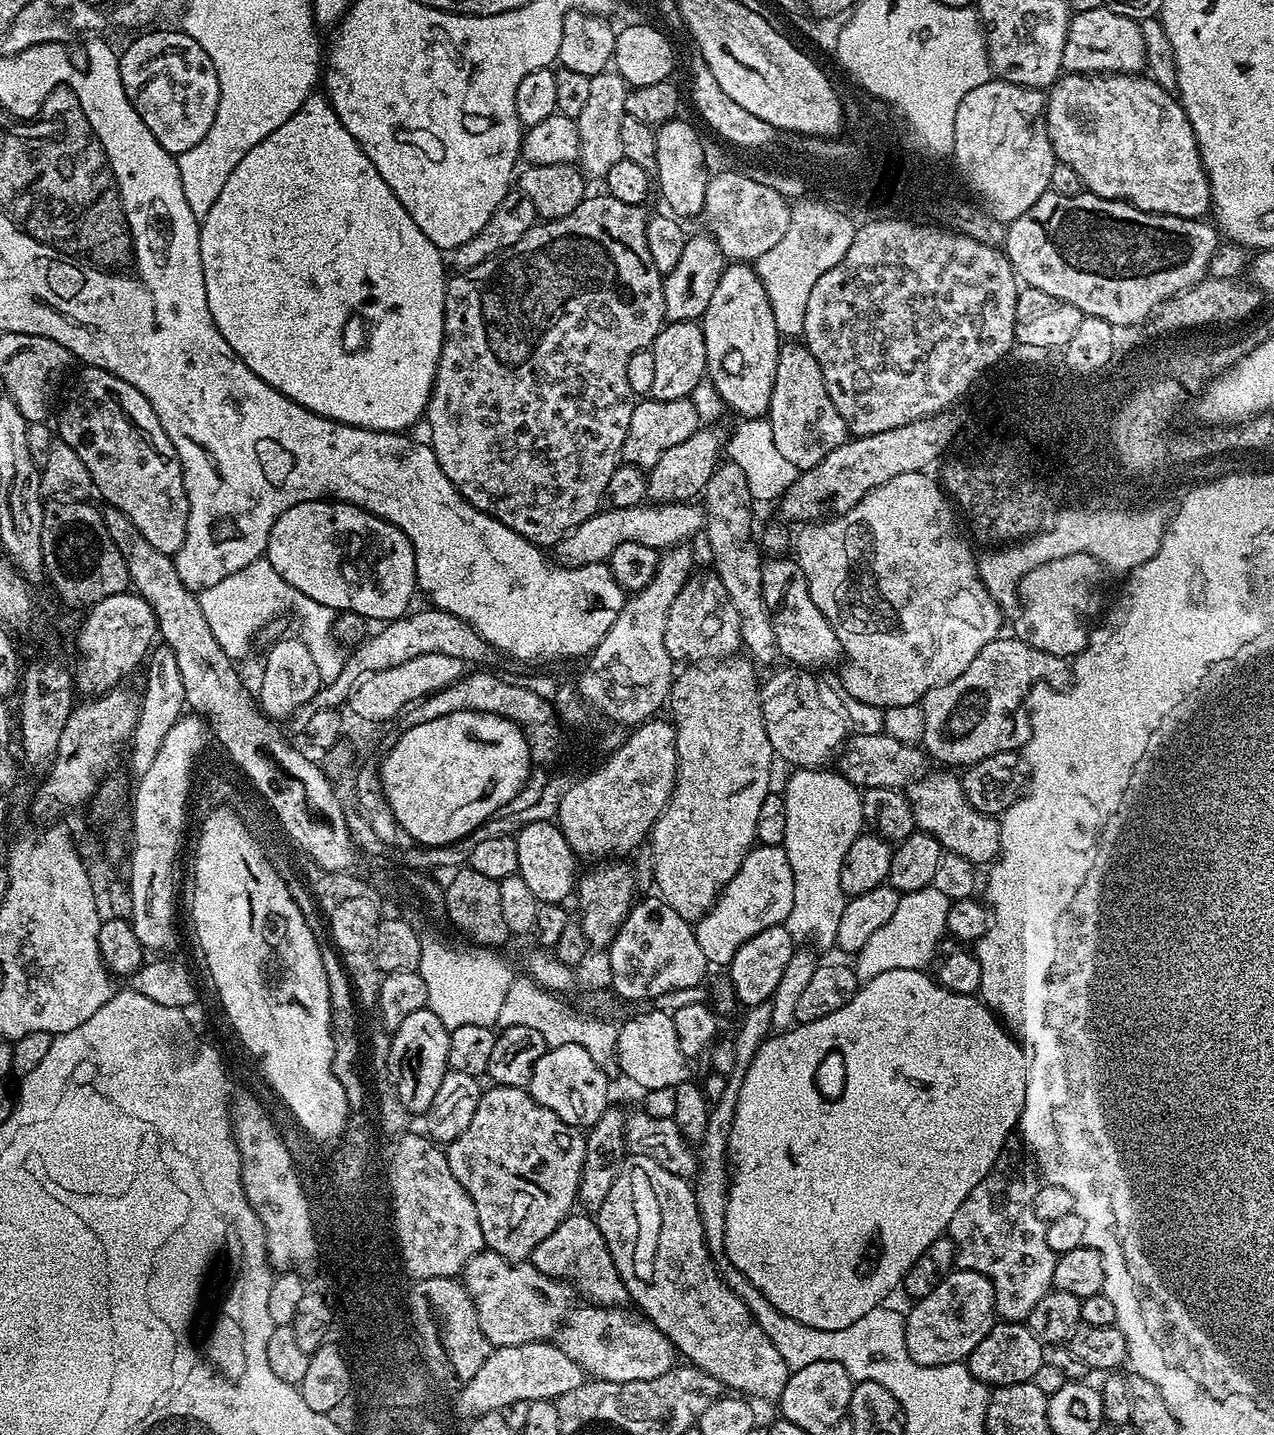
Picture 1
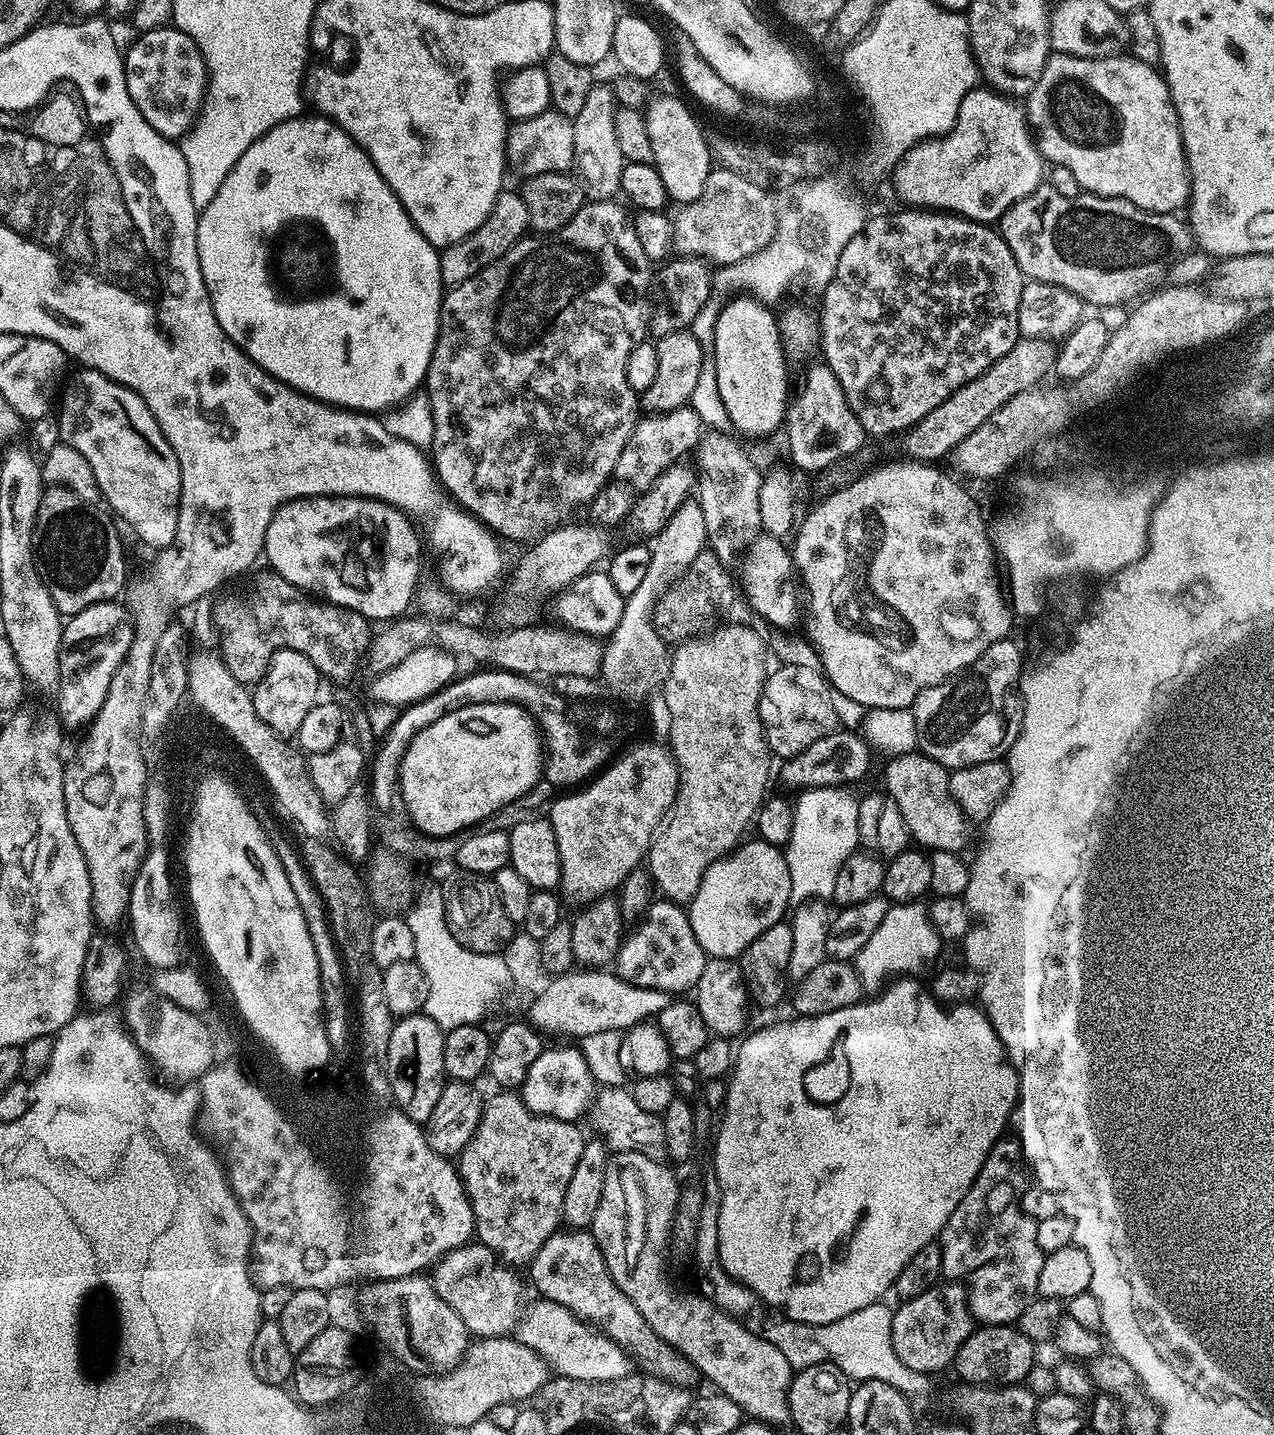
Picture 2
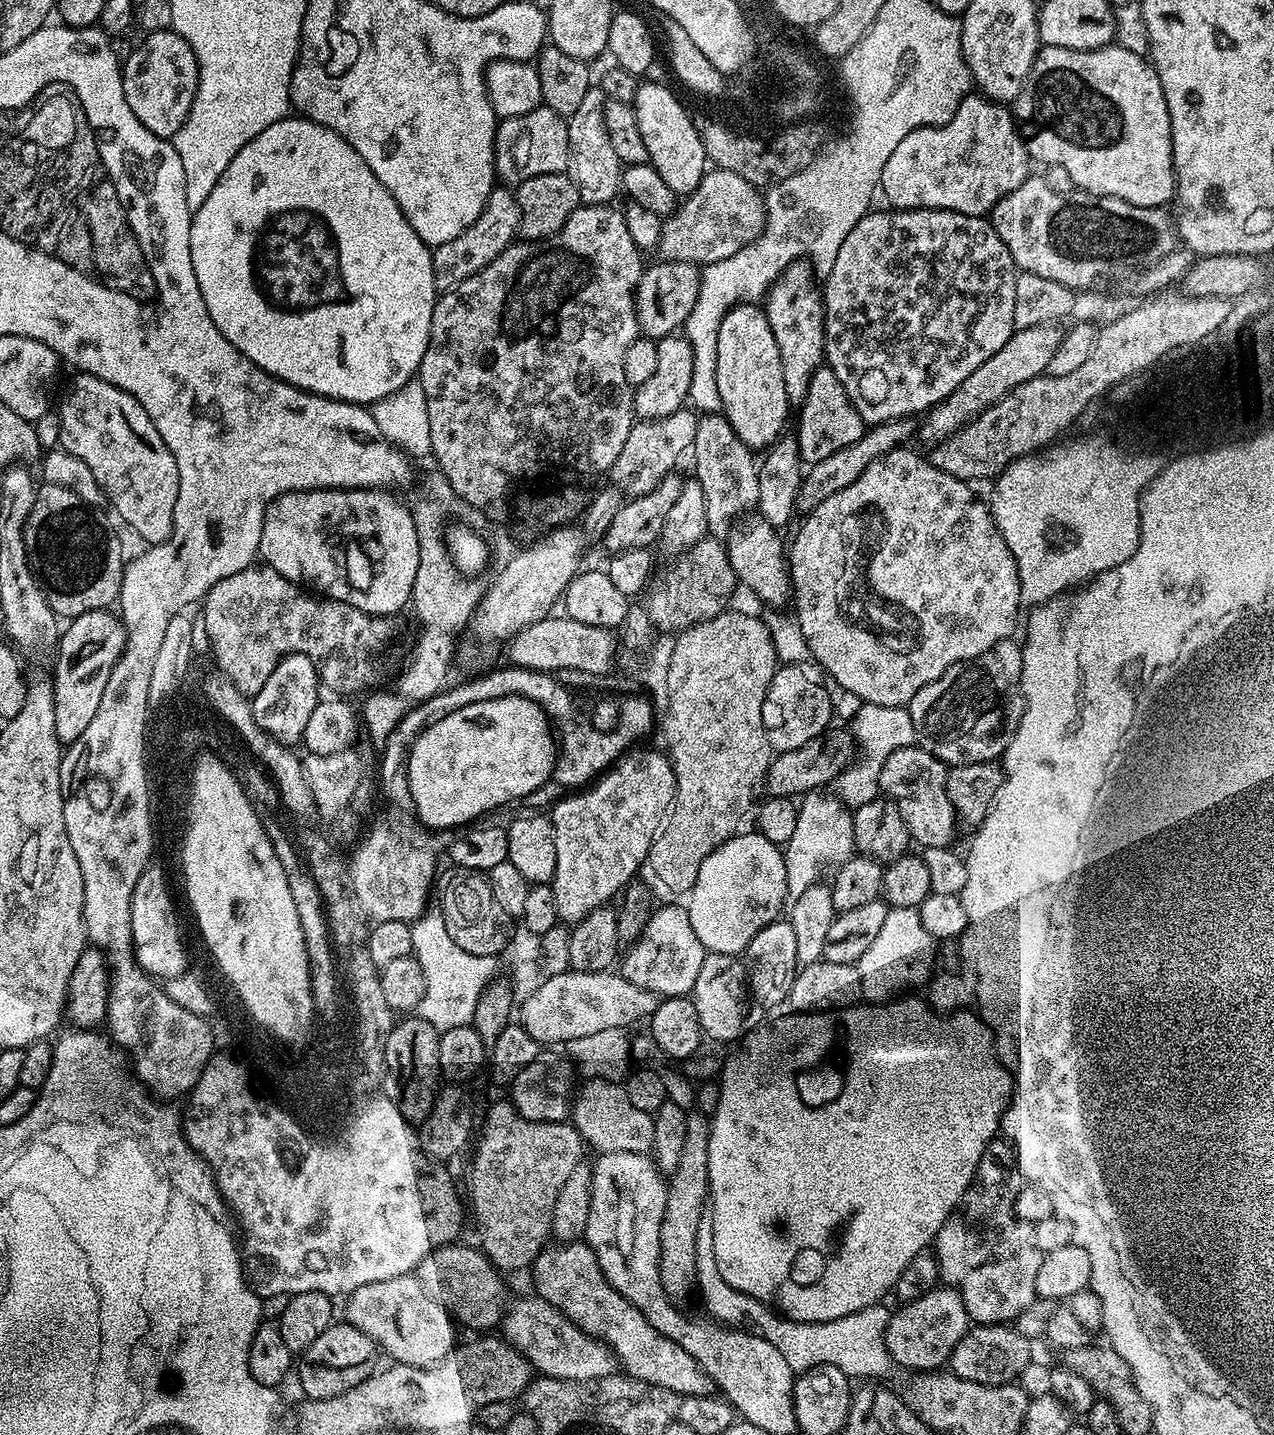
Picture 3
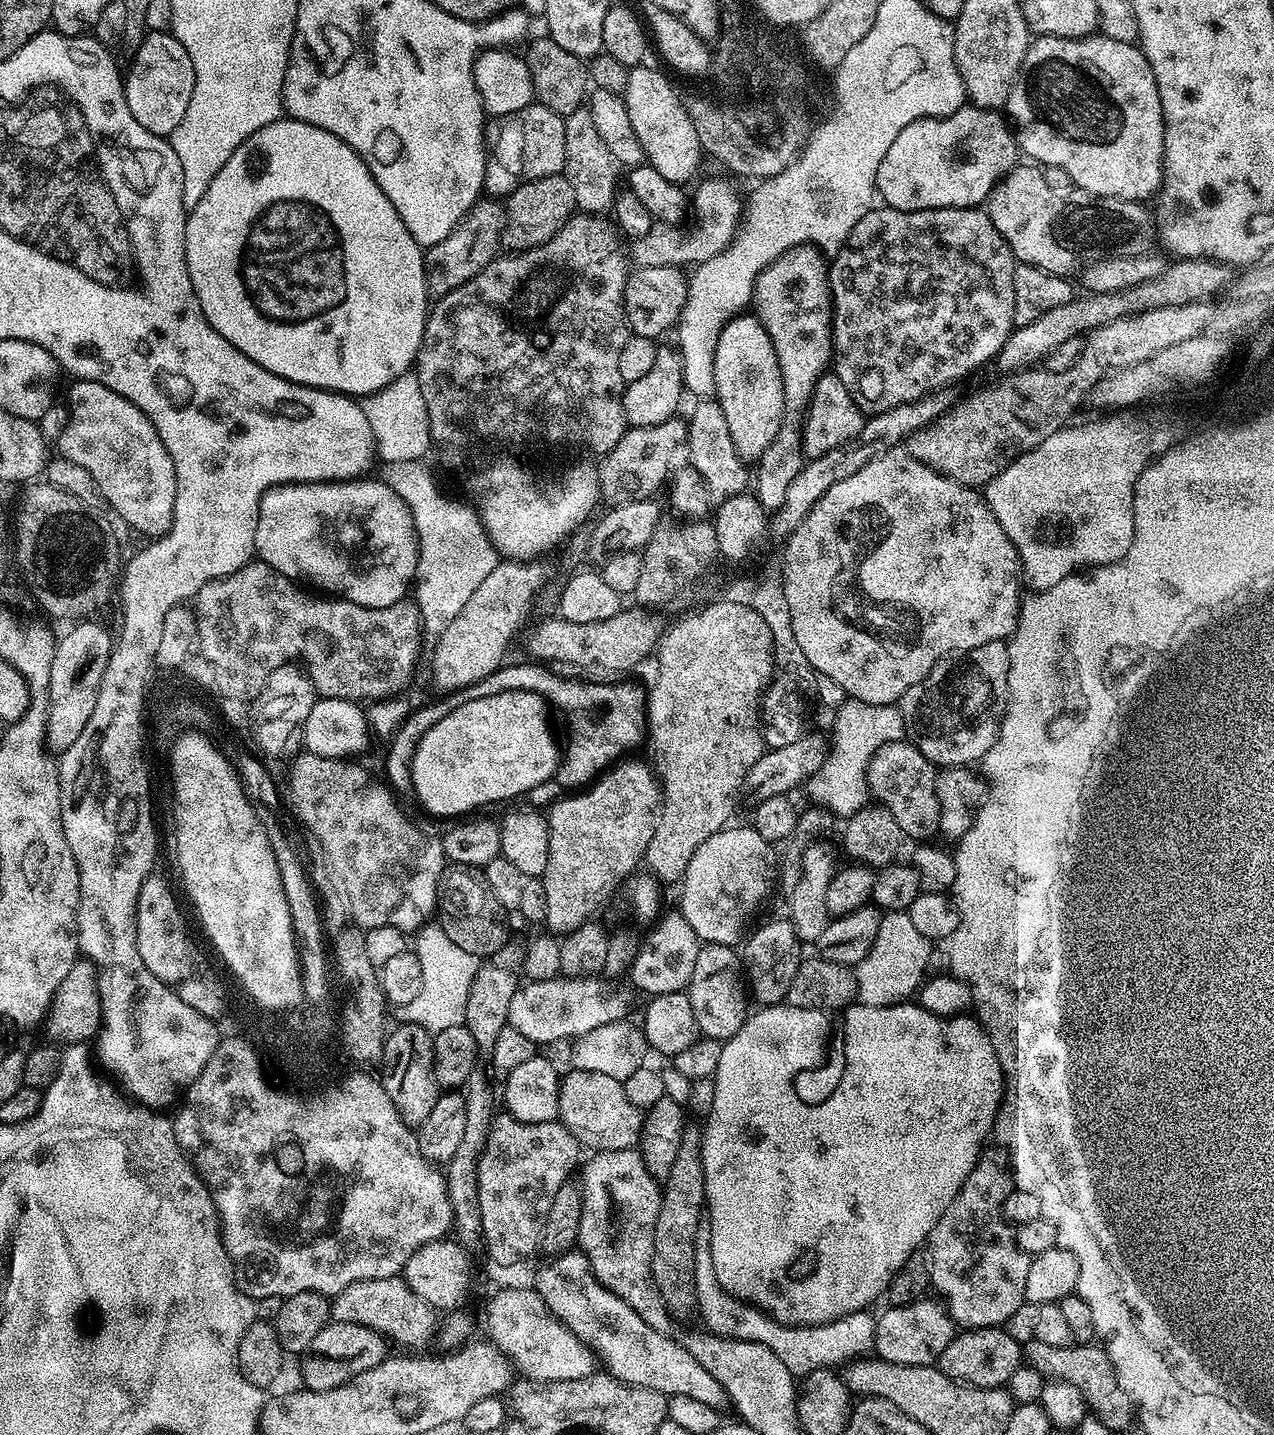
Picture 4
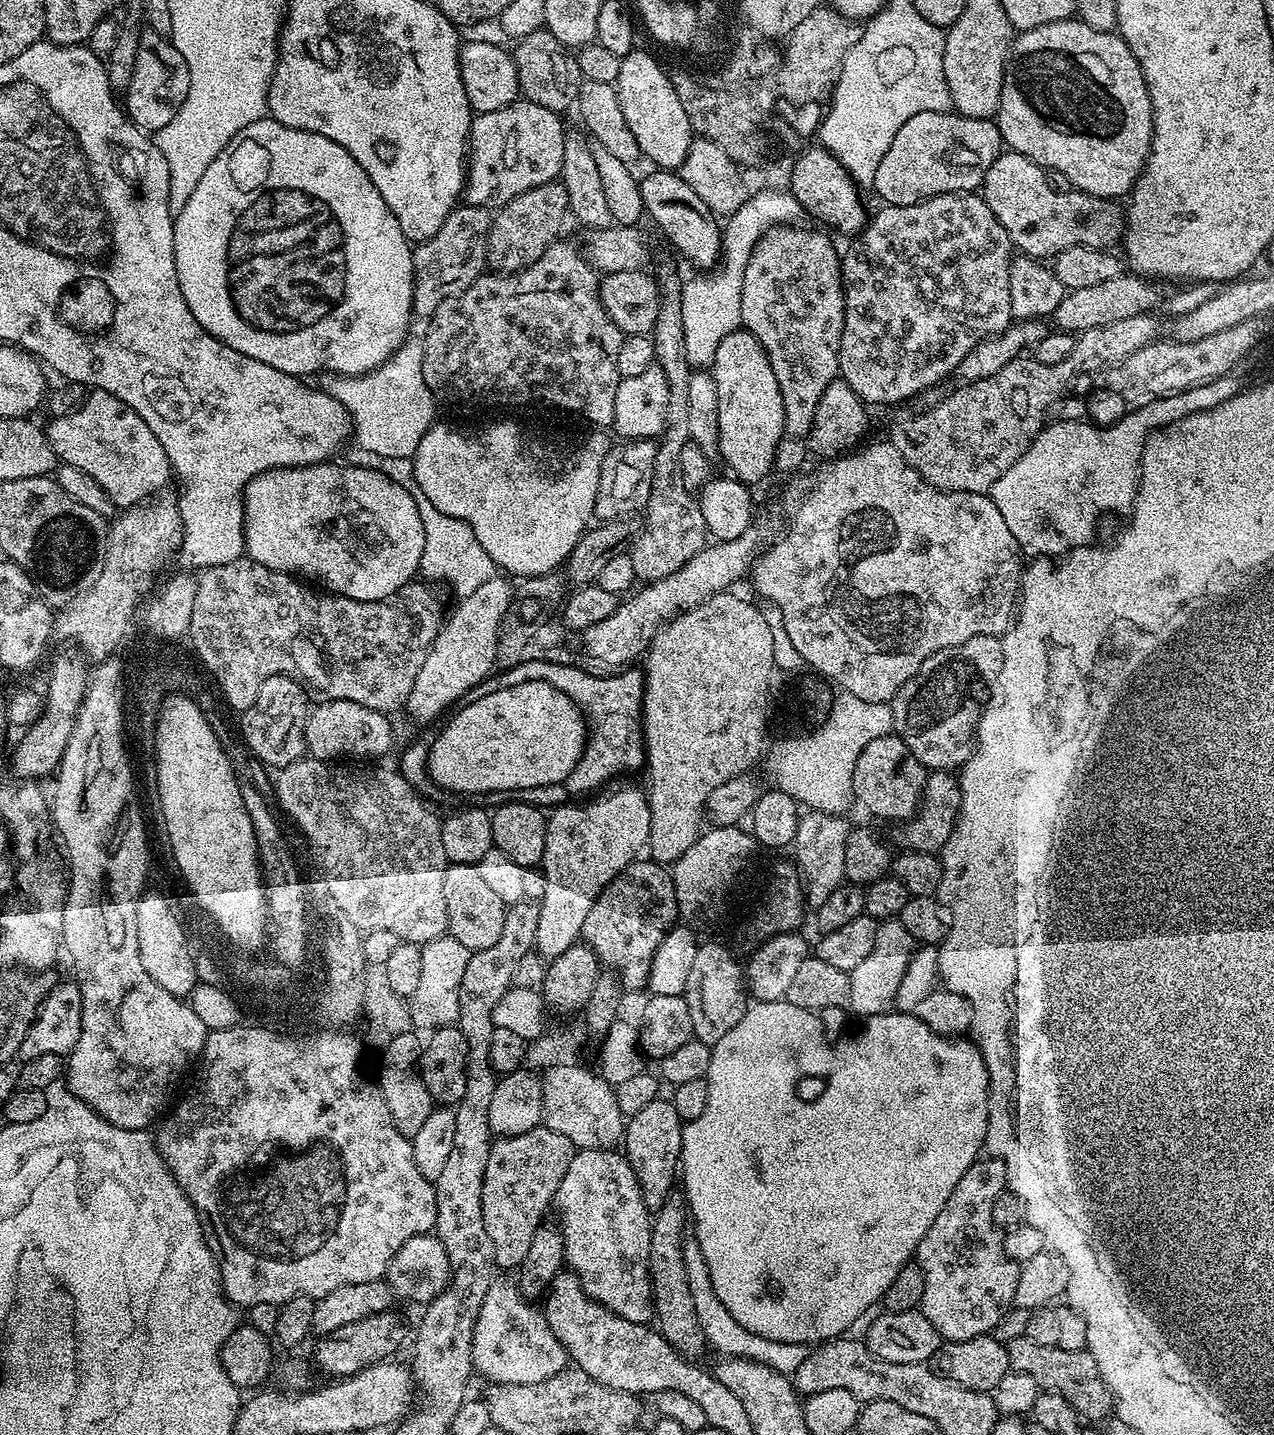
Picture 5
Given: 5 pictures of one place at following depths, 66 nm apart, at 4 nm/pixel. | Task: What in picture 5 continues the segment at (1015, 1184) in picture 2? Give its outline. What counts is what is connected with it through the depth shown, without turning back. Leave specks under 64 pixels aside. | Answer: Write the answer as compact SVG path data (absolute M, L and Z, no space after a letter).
M977 1158L962 1174L958 1186L950 1194L950 1198L942 1210L936 1213L934 1222L926 1230L922 1242L916 1248L914 1257L920 1273L924 1275L924 1289L919 1307L924 1316L938 1330L945 1341L975 1340L978 1336L987 1336L1002 1318L1002 1314L1013 1307L1016 1280L1020 1276L1019 1263L1004 1256L1004 1240L996 1229L996 1216L992 1211L996 1208L996 1199L1003 1194L1004 1188L1010 1184L1010 1168L999 1158Z

